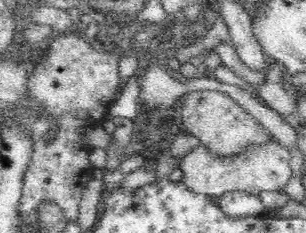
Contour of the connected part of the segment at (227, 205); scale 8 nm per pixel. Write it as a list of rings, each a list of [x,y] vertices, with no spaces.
[[[227,191],[216,201],[221,211],[229,217],[260,217],[267,214],[267,209],[259,196],[244,191]]]

